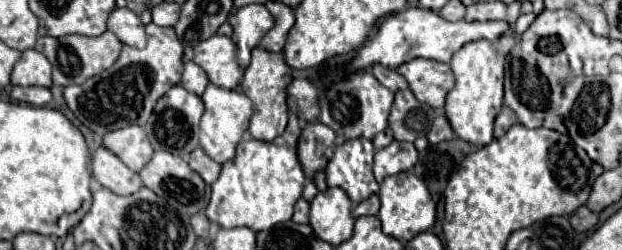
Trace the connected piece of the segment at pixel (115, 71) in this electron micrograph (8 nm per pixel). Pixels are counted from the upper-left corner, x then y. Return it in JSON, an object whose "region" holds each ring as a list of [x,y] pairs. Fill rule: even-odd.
{"region":[[[146,25],[148,45],[144,49],[134,49],[124,45],[118,61],[106,69],[102,75],[88,79],[82,85],[64,87],[64,99],[70,111],[80,119],[80,123],[98,135],[128,127],[144,125],[156,105],[156,101],[172,87],[180,83],[182,77],[182,43],[176,39],[172,27]]]}

